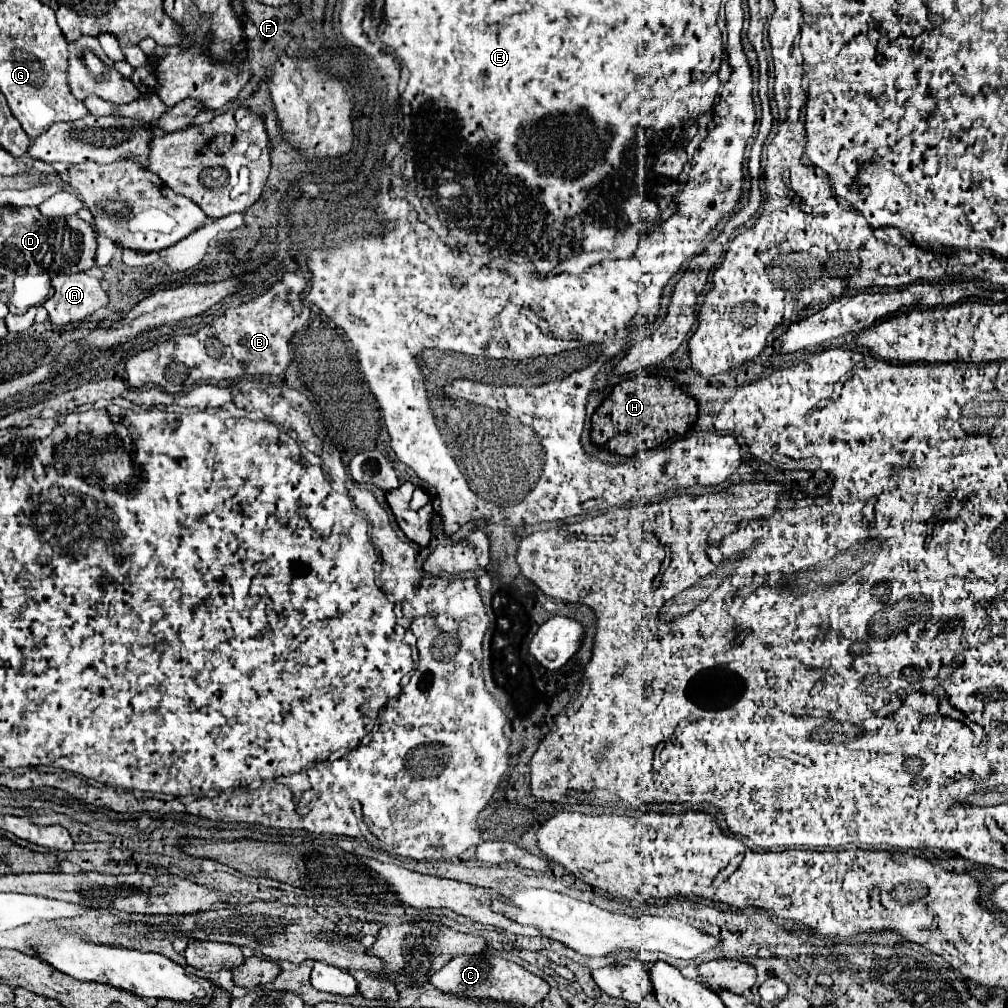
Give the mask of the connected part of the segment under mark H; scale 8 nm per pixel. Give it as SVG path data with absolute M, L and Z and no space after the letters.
M630 377L618 383L592 415L592 441L618 455L636 455L672 437L684 435L698 419L698 403L670 377Z

